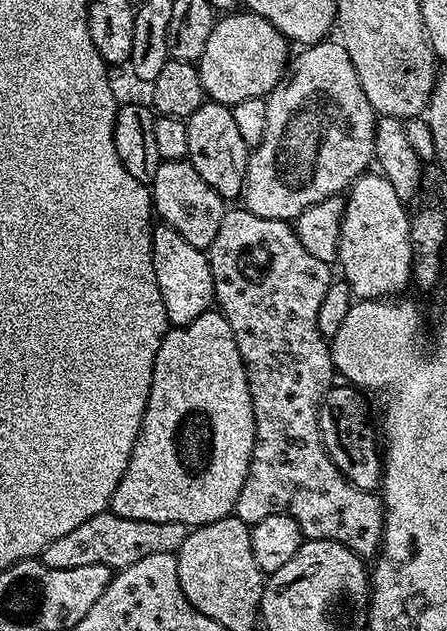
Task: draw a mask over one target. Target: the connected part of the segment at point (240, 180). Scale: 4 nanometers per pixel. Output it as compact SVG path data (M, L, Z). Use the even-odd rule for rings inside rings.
M203 102L186 121L189 129L189 162L197 173L225 201L238 200L247 180L249 149L233 121L231 107L226 103Z

